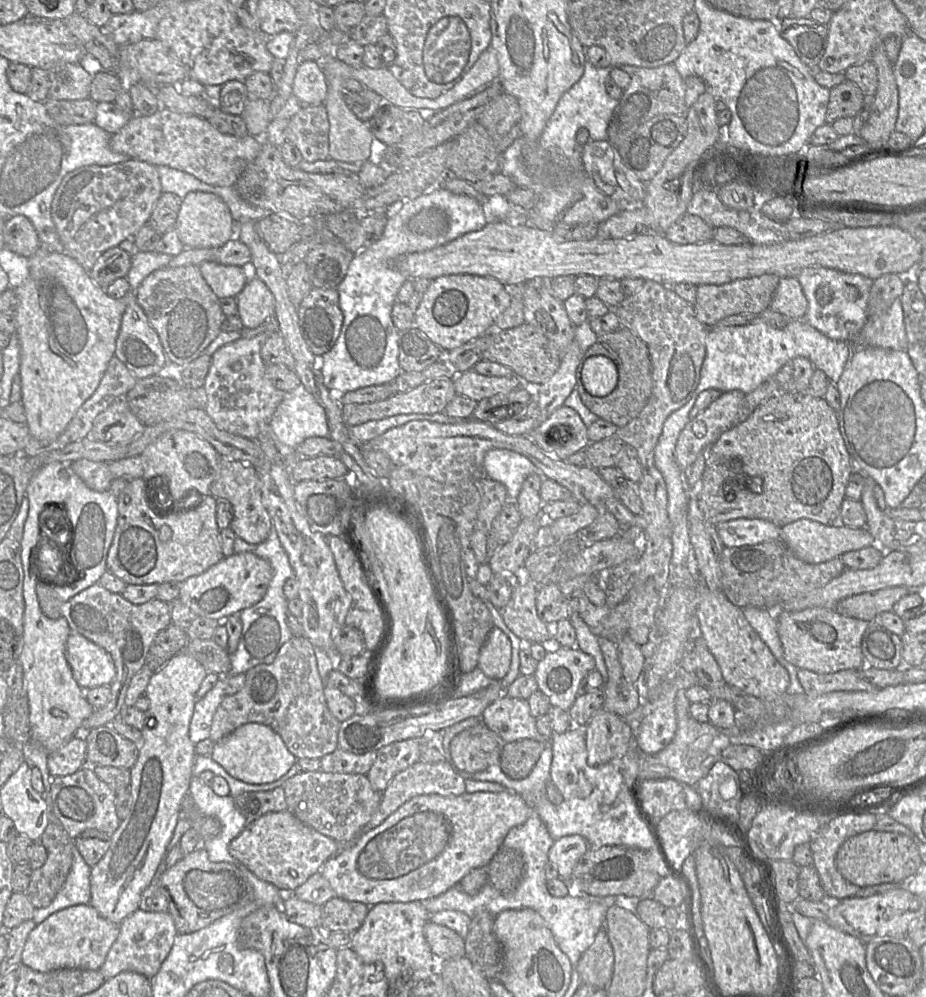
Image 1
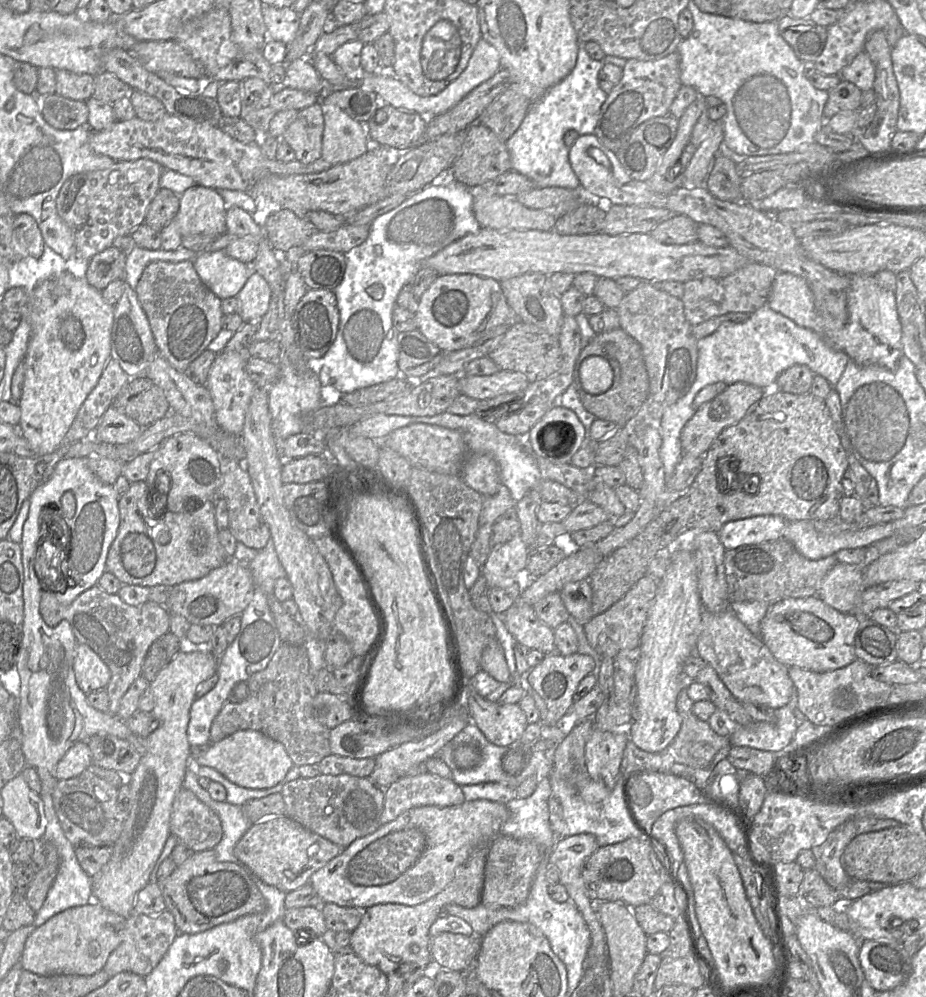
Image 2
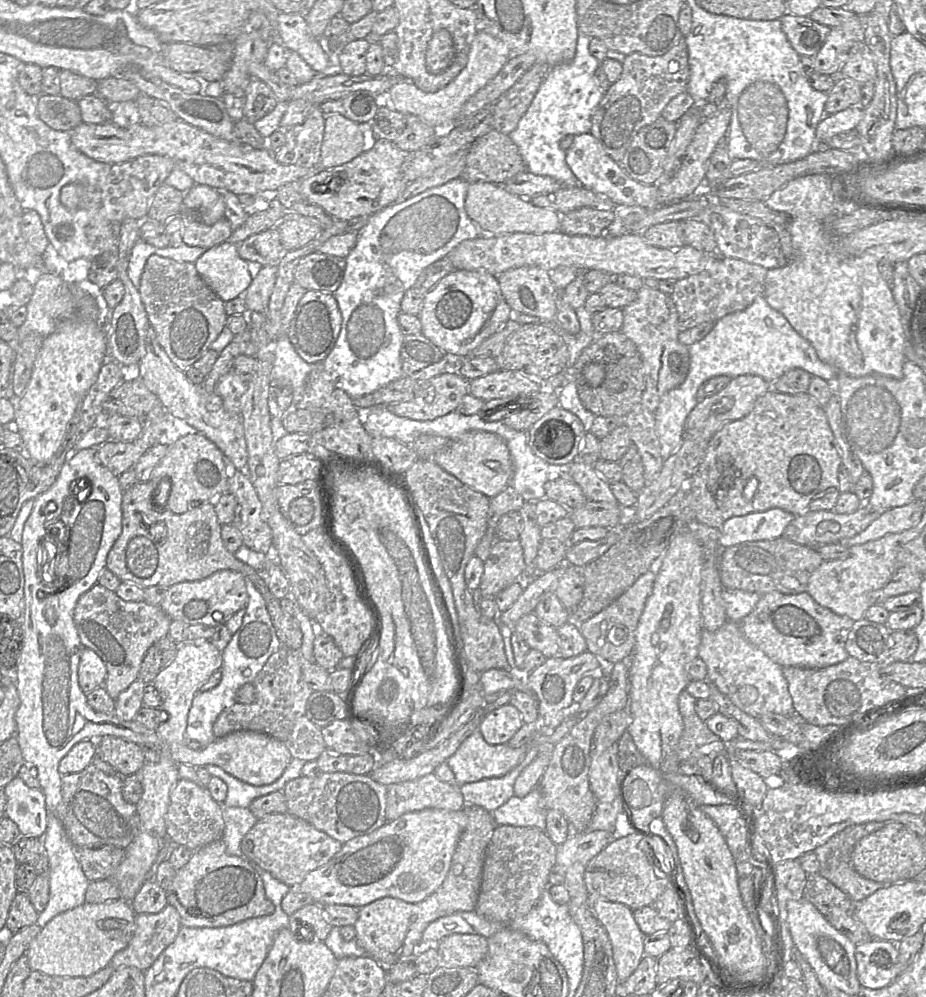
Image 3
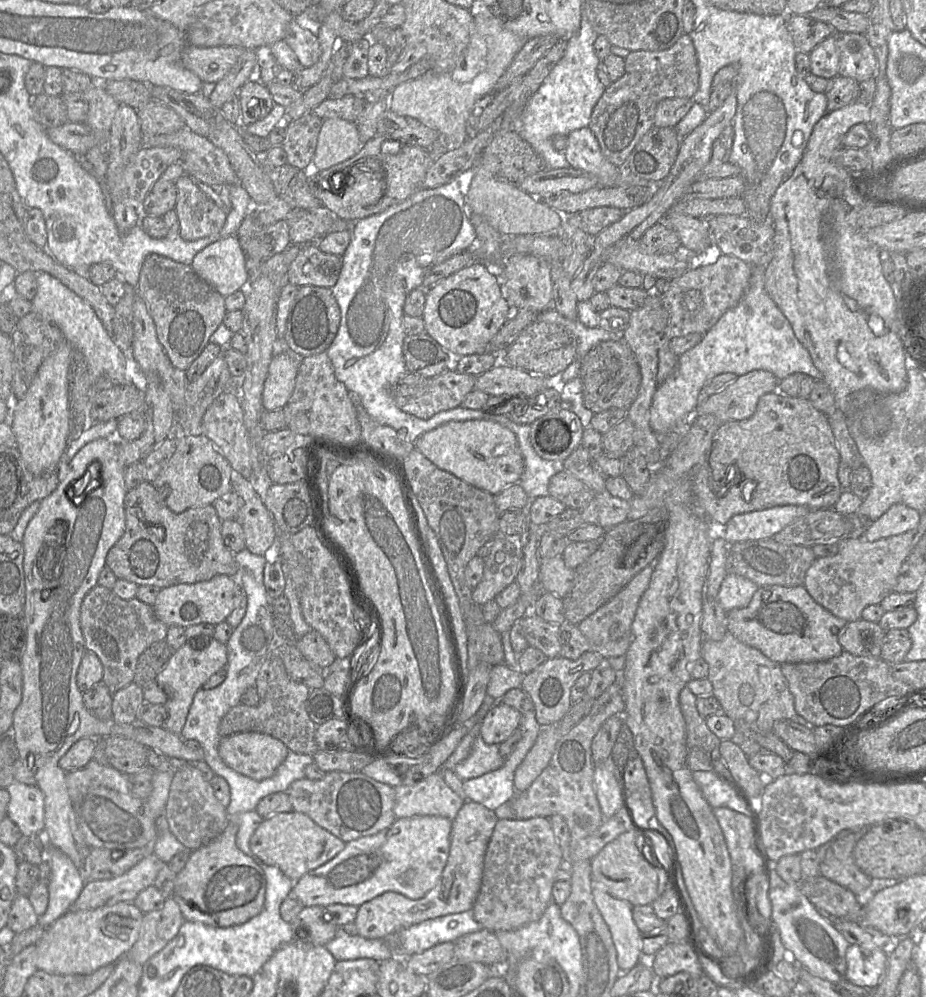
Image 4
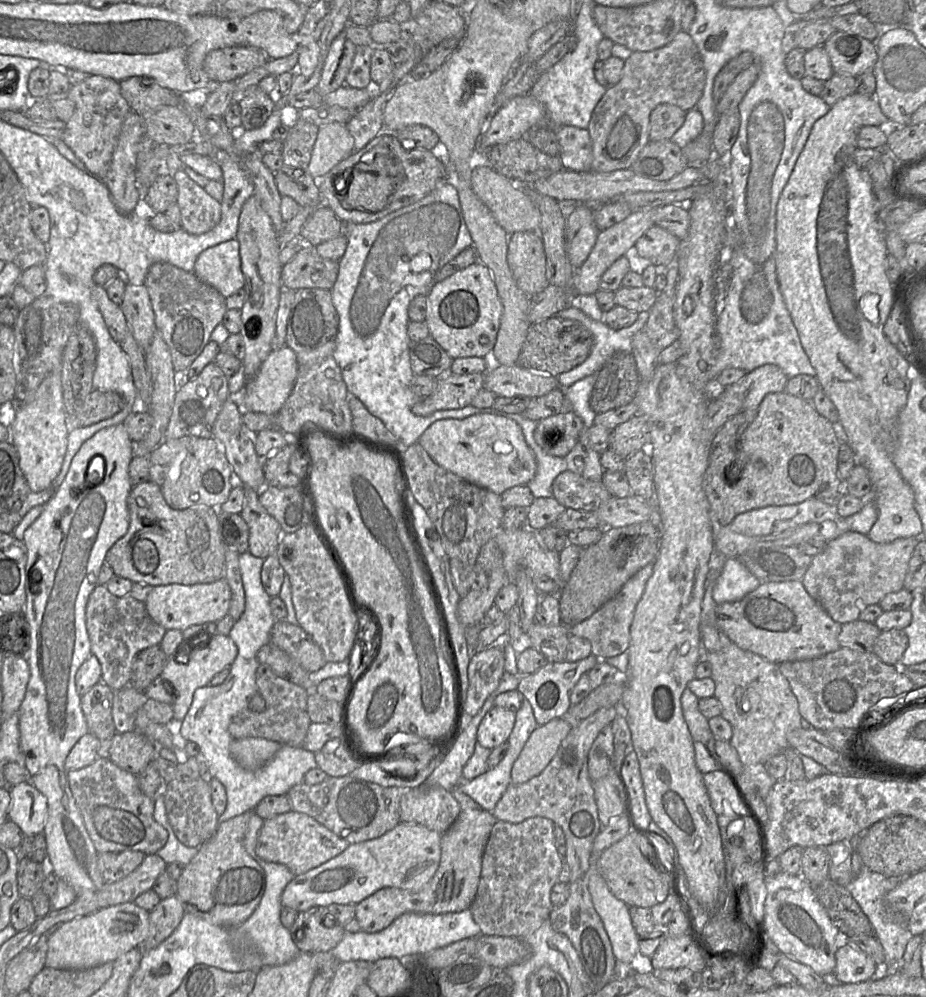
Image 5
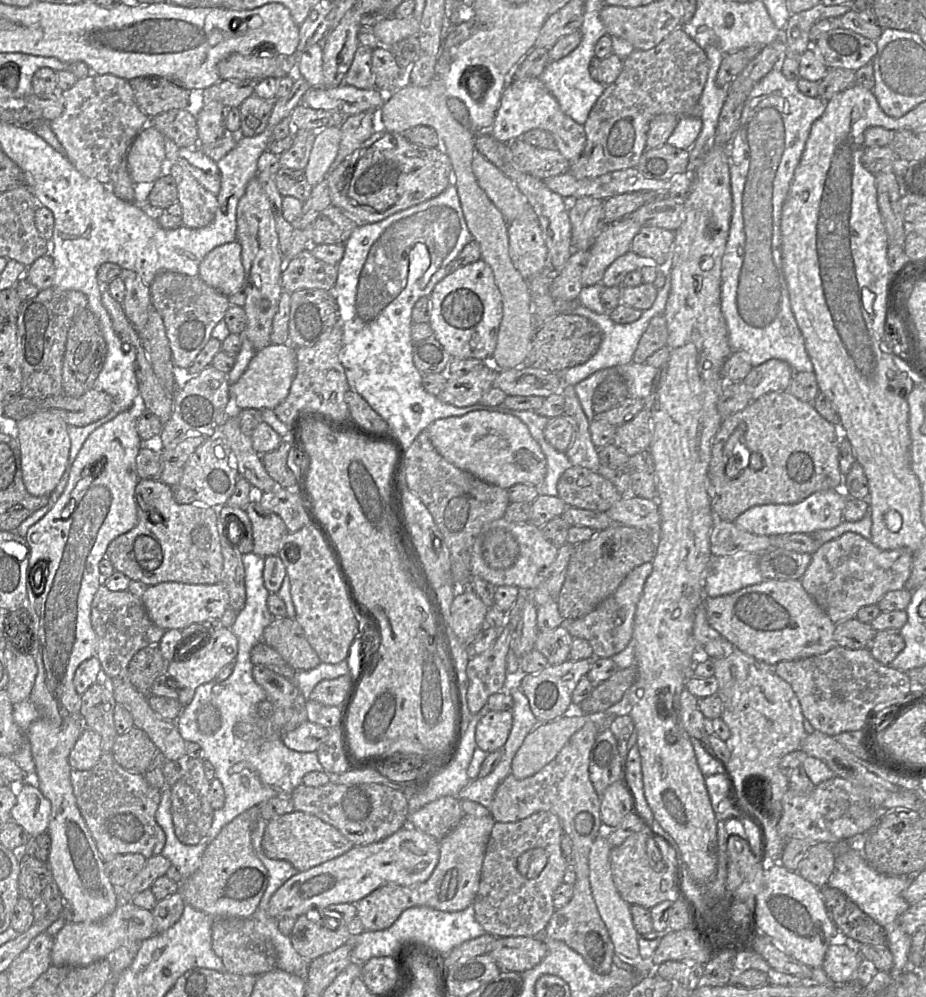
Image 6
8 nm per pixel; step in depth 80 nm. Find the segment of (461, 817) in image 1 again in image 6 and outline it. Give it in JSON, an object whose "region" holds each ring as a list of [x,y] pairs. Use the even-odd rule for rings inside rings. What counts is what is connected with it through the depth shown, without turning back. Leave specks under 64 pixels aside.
{"region":[[[404,826],[379,842],[356,845],[341,856],[293,875],[271,897],[268,914],[277,920],[298,918],[311,910],[324,911],[333,904],[355,904],[389,883],[416,885],[430,878],[439,858],[438,840],[413,826]]]}

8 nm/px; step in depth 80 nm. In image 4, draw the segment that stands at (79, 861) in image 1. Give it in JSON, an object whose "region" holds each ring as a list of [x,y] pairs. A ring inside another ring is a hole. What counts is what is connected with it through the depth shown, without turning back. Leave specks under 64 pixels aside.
{"region":[[[48,846],[46,859],[51,867],[49,902],[45,913],[38,918],[38,925],[45,928],[70,911],[87,881],[82,870],[59,849]]]}

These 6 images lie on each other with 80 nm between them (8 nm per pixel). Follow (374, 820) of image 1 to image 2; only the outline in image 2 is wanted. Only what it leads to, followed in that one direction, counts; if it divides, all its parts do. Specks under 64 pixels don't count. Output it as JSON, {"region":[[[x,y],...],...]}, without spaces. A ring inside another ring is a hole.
{"region":[[[429,772],[404,776],[384,789],[380,825],[387,824],[416,807],[449,807],[460,805],[464,801],[462,787],[453,779],[442,778]]]}

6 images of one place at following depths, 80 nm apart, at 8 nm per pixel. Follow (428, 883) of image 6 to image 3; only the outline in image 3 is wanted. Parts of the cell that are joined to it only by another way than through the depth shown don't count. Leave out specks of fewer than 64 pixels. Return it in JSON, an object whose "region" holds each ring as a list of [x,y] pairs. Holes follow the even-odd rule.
{"region":[[[465,805],[462,810],[467,816],[467,824],[457,843],[448,874],[436,891],[417,903],[384,897],[359,908],[359,917],[354,924],[356,941],[366,951],[366,955],[385,968],[393,966],[402,958],[423,952],[423,932],[431,922],[457,912],[475,909],[486,848],[497,825],[492,813],[480,806]]]}

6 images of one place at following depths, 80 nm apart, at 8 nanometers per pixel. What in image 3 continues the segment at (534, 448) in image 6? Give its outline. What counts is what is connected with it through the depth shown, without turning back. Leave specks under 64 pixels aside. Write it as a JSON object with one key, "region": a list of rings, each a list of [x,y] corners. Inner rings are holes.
{"region":[[[483,430],[468,431],[458,438],[449,439],[447,444],[433,455],[432,460],[467,486],[489,498],[496,496],[510,485],[513,476],[512,457],[506,442],[500,436]]]}

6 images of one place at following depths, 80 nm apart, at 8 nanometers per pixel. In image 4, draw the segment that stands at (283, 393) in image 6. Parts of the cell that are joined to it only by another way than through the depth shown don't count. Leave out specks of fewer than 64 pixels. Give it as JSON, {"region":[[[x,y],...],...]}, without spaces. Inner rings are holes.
{"region":[[[276,353],[270,362],[262,393],[266,411],[283,409],[295,388],[301,358],[288,353]]]}

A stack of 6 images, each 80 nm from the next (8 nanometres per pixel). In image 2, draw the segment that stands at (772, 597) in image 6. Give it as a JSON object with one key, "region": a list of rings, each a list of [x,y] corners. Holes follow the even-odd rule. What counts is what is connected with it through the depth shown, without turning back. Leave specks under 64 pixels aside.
{"region":[[[817,596],[788,598],[769,605],[760,624],[759,637],[783,665],[827,672],[845,667],[857,659],[854,640],[859,623],[858,616],[841,613]]]}

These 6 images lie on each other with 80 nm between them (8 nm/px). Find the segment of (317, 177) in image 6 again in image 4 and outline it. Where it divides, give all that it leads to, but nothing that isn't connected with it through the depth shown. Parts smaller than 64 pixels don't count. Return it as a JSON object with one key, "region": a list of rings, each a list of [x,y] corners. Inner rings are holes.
{"region":[[[339,118],[324,120],[312,161],[313,171],[323,171],[356,155],[363,147],[356,123]]]}

